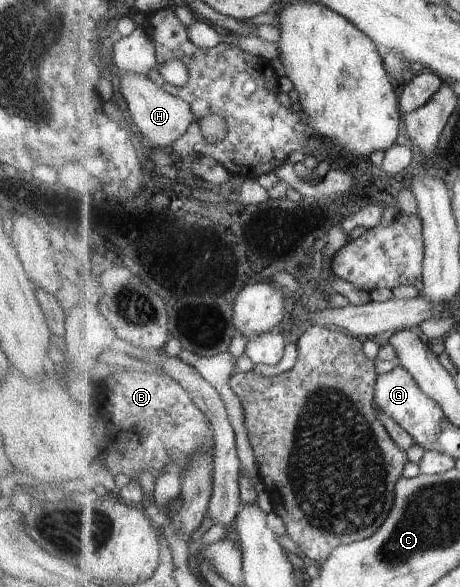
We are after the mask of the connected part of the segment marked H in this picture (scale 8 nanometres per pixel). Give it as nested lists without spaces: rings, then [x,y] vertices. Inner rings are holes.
[[[131,72],[111,73],[112,89],[123,96],[127,103],[131,121],[138,127],[143,135],[145,143],[161,153],[160,147],[172,147],[182,138],[191,124],[195,121],[190,103],[184,99],[174,96],[171,92],[165,91],[157,85],[152,78],[132,74]]]

